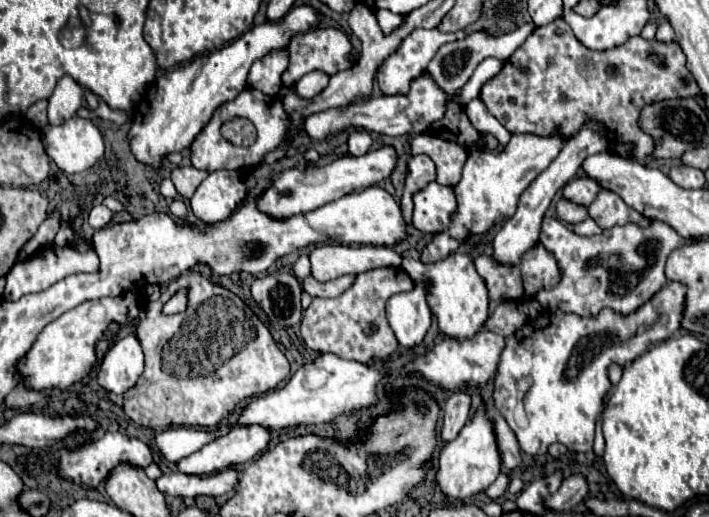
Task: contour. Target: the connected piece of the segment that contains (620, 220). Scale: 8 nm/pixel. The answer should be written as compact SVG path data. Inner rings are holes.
M601 189L597 193L595 201L587 207L587 211L589 211L589 217L601 229L611 229L615 225L627 225L627 223L635 223L639 227L651 225L651 219L645 219L643 215L639 215L637 211L627 207L619 195L615 195L613 191L607 191L607 189Z

